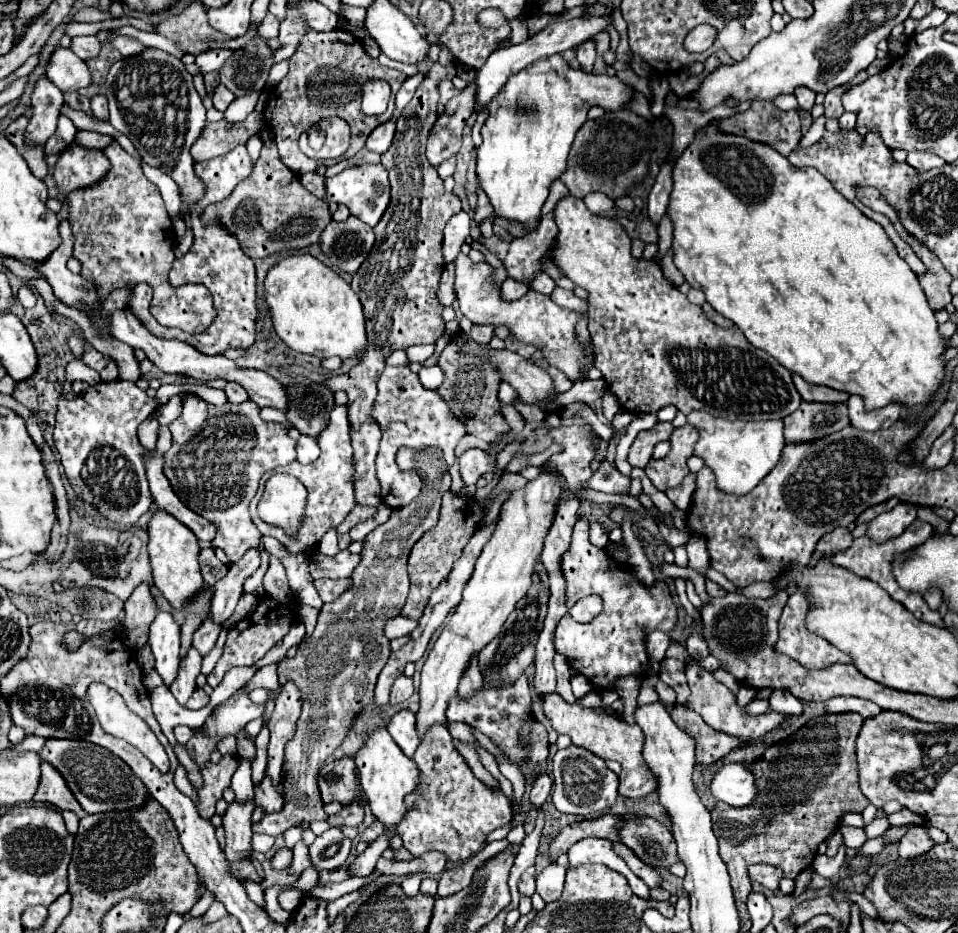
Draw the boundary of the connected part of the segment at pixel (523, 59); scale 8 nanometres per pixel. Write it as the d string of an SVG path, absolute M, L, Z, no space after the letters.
M611 15L589 17L589 19L577 17L577 19L571 19L571 21L553 21L553 23L549 23L541 33L529 37L527 41L523 41L523 43L519 43L519 45L511 45L511 47L501 47L501 49L497 49L497 51L487 59L487 63L477 71L477 75L475 75L475 83L477 83L477 97L475 97L475 99L477 99L477 105L475 105L475 109L485 107L485 105L505 87L505 83L509 81L511 75L519 73L521 69L525 69L525 67L531 65L533 61L543 59L543 57L551 57L551 55L557 55L557 53L563 53L563 51L567 51L567 49L573 49L575 45L587 41L587 39L593 37L595 33L605 31L611 23L613 23Z

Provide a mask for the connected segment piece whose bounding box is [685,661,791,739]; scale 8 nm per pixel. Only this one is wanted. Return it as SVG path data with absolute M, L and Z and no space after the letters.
M689 661L685 665L685 675L687 675L687 683L689 683L689 689L691 689L691 695L685 703L687 709L695 711L697 715L703 717L703 721L713 727L715 731L721 731L721 733L727 733L727 735L733 735L733 737L739 737L739 739L759 739L763 737L765 733L777 729L783 721L789 721L791 715L787 713L777 713L773 709L767 709L765 713L761 715L751 715L747 713L743 707L737 705L737 697L735 693L731 693L721 681L717 681L713 677L711 671L703 669L699 665L699 661Z

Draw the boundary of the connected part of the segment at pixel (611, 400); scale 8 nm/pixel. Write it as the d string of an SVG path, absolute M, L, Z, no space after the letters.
M605 391L605 395L601 397L601 409L603 409L603 415L607 417L607 421L611 423L613 421L613 415L619 411L619 403L617 399L611 395L611 391Z

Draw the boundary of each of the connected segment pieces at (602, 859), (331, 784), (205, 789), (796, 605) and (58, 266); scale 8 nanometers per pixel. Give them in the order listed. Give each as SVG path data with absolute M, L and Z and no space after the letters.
M597 837L583 839L583 841L575 843L567 851L567 855L569 855L569 865L571 867L585 865L585 863L603 863L603 865L607 865L609 869L621 873L629 881L629 885L631 885L631 889L637 897L645 897L645 899L649 897L649 887L625 865L625 861L621 857L617 857L613 853L611 843L607 839L597 839Z
M343 757L339 761L325 765L319 771L319 789L321 789L323 803L329 801L351 803L353 799L357 799L361 791L357 787L353 757Z
M223 755L219 763L207 761L201 765L203 785L197 791L199 803L197 811L201 813L201 819L211 819L215 815L215 805L221 799L223 791L231 785L231 777L239 767L239 757L235 755Z
M797 591L797 595L789 597L789 603L783 609L783 615L779 619L779 641L777 641L777 651L789 655L791 659L795 659L797 663L801 663L807 669L825 669L829 665L835 663L853 663L853 659L849 657L849 653L841 653L841 649L829 645L829 641L825 641L823 637L811 633L805 627L805 617L811 609L811 601L807 591Z
M65 213L59 223L59 233L63 237L61 247L55 249L47 261L33 267L47 277L55 297L65 305L77 307L77 301L85 301L85 305L101 305L101 301L97 301L97 285L85 281L81 275L73 275L65 265L73 255L73 233Z

